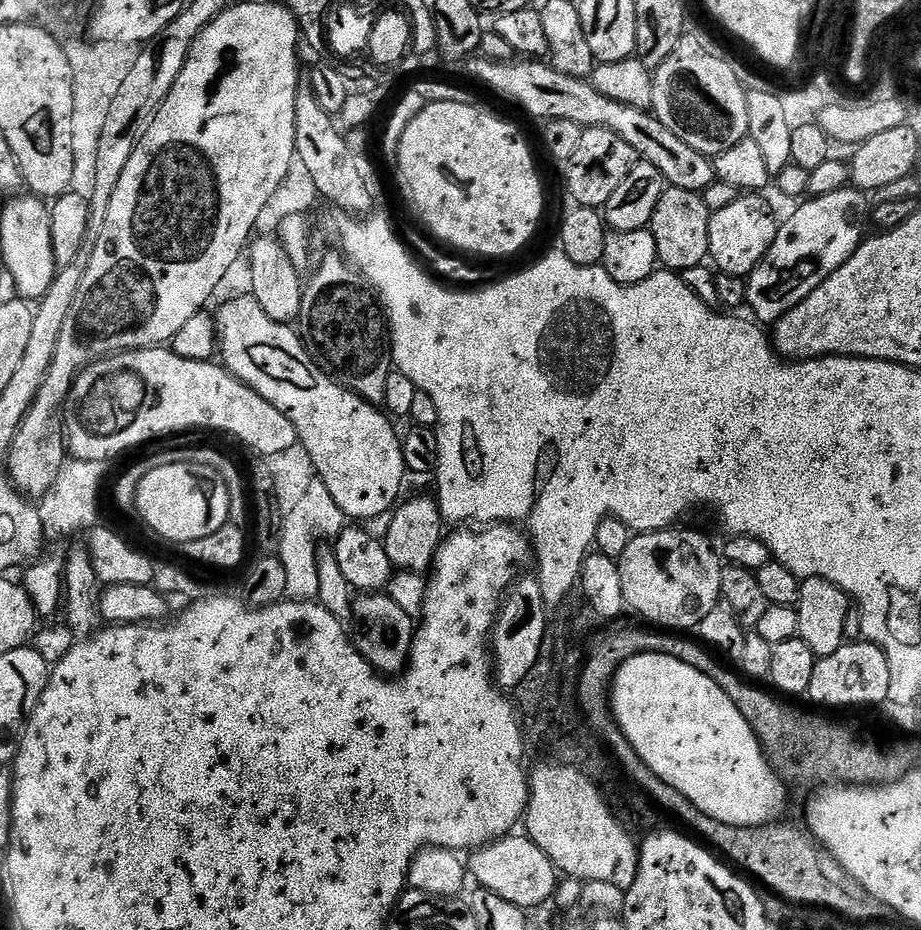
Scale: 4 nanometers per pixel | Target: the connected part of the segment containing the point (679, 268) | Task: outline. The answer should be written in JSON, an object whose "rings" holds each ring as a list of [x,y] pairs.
{"rings":[[[665,187],[662,198],[658,198],[658,207],[654,209],[654,218],[650,225],[654,243],[658,245],[660,264],[665,269],[682,274],[709,259],[711,217],[712,213],[701,193]]]}

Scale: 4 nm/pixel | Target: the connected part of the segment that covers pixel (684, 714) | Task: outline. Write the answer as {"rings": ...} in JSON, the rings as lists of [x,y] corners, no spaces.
{"rings":[[[647,652],[630,657],[617,669],[615,678],[611,680],[611,708],[616,724],[638,754],[638,758],[642,758],[646,767],[658,778],[662,778],[662,782],[666,782],[670,788],[678,790],[678,794],[690,798],[692,805],[698,810],[702,810],[702,814],[714,818],[719,824],[729,824],[739,828],[768,826],[779,821],[776,819],[784,812],[784,799],[788,796],[787,790],[789,791],[785,781],[780,779],[776,769],[769,764],[768,757],[764,755],[764,749],[760,746],[759,738],[754,734],[750,724],[746,722],[746,718],[742,718],[738,706],[734,706],[734,702],[730,702],[730,698],[724,693],[722,686],[718,686],[718,682],[706,678],[706,674],[702,674],[702,670],[694,670],[694,666],[686,666],[686,662],[678,662],[678,658],[670,658],[666,654]]]}

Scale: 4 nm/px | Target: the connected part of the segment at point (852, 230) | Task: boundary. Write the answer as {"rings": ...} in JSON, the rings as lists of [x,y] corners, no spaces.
{"rings":[[[849,186],[842,190],[834,190],[834,194],[814,196],[805,199],[796,207],[800,206],[801,208],[793,210],[792,217],[785,224],[783,221],[777,227],[776,237],[766,258],[762,262],[758,262],[758,266],[754,266],[754,270],[746,278],[744,299],[747,311],[752,311],[751,315],[764,326],[775,325],[777,320],[783,318],[790,310],[794,310],[794,306],[798,306],[798,302],[802,302],[802,298],[806,298],[814,290],[818,290],[818,286],[822,286],[822,282],[826,282],[826,278],[830,278],[830,274],[834,274],[834,270],[841,268],[860,249],[860,245],[866,239],[864,219],[868,216],[870,200],[859,188]]]}

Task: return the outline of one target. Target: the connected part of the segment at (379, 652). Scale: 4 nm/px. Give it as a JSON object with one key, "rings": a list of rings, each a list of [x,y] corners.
{"rings":[[[360,594],[352,601],[350,635],[367,664],[381,674],[399,674],[408,666],[417,625],[387,594]]]}

